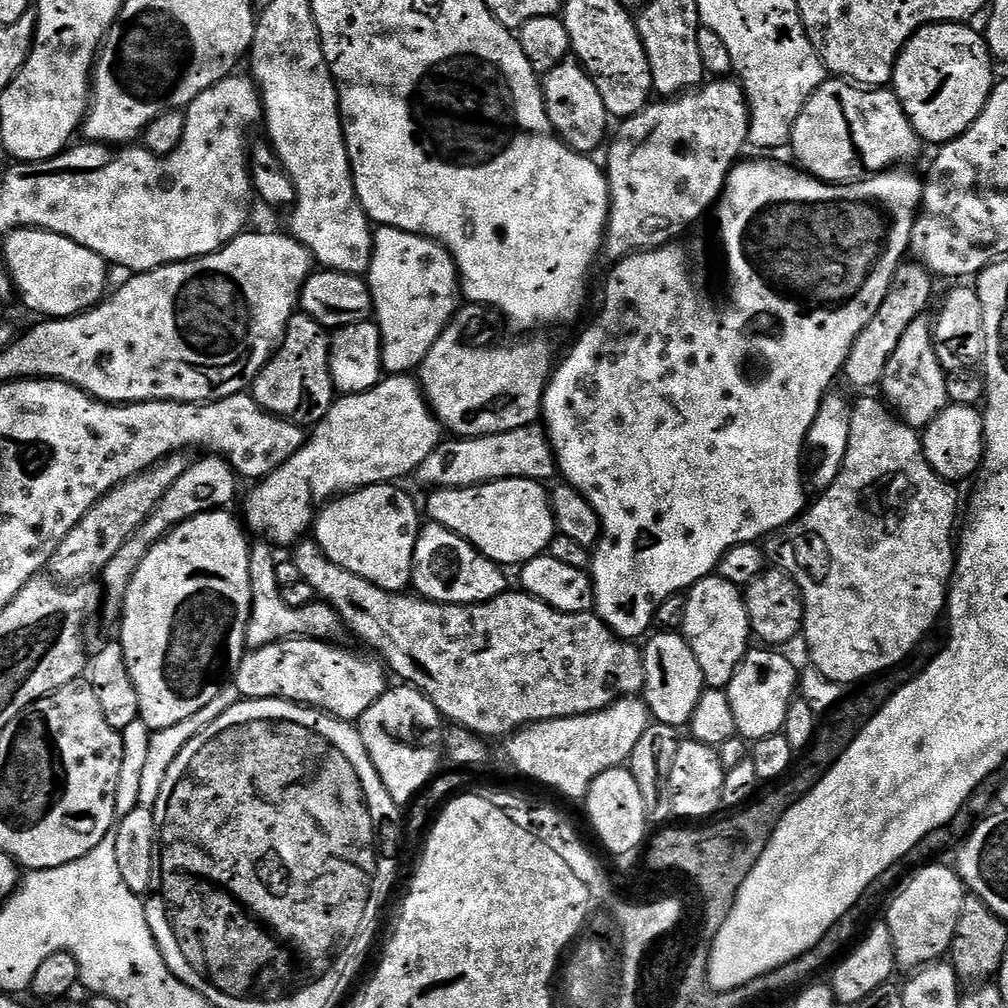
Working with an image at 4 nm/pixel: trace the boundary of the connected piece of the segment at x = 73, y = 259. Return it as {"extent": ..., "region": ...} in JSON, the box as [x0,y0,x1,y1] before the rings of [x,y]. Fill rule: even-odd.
{"extent":[3,228,110,318],"region":[[[18,228],[3,237],[3,263],[8,265],[8,275],[11,283],[20,291],[20,300],[32,312],[41,312],[44,318],[63,318],[78,316],[81,312],[96,307],[105,299],[108,288],[108,271],[110,265],[94,250],[86,250],[86,246],[78,246],[70,238],[62,234],[44,232],[40,228]]]}

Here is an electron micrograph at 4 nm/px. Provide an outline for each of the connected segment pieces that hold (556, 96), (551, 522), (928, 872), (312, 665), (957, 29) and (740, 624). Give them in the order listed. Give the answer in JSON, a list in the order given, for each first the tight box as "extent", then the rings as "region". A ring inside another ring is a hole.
[{"extent":[542,58,610,154],"region":[[[572,58],[562,61],[543,77],[542,91],[552,129],[569,148],[573,148],[575,152],[592,154],[600,143],[605,143],[610,123],[606,102],[602,102],[602,94],[598,94],[598,86],[594,86],[583,64]]]},{"extent":[426,480,558,566],"region":[[[495,480],[472,488],[437,488],[429,496],[432,496],[428,500],[428,512],[426,508],[429,521],[446,526],[446,530],[470,541],[482,555],[501,566],[523,566],[527,560],[545,555],[558,535],[549,489],[539,480]]]},{"extent":[886,862,966,970],"region":[[[928,862],[917,867],[916,873],[907,877],[908,885],[906,880],[903,887],[891,897],[893,900],[888,908],[886,923],[892,939],[892,951],[896,953],[897,969],[919,970],[925,964],[949,955],[954,930],[958,930],[958,914],[962,914],[966,889],[955,867],[948,865],[947,868],[944,864],[936,863]]]},{"extent":[234,638,386,722],"region":[[[299,638],[279,640],[277,644],[254,648],[245,654],[236,671],[234,686],[245,700],[291,700],[293,704],[318,708],[321,712],[338,717],[339,720],[356,722],[386,691],[386,683],[384,684],[386,668],[379,659],[376,660],[371,660],[368,656],[359,656],[348,648],[339,648],[336,642]]]},{"extent":[891,22,994,146],"region":[[[949,22],[947,24],[927,24],[925,28],[919,28],[919,30],[905,42],[904,49],[901,50],[900,57],[896,59],[892,70],[891,91],[895,92],[896,97],[900,100],[900,105],[903,106],[905,114],[910,118],[916,135],[920,137],[921,141],[928,143],[929,140],[930,143],[936,144],[935,146],[943,146],[947,144],[948,141],[961,136],[962,133],[976,121],[978,114],[982,114],[982,110],[986,106],[986,102],[990,98],[994,87],[994,79],[992,80],[992,64],[994,65],[994,57],[988,50],[988,41],[981,33],[979,36],[974,29],[968,27],[972,26],[964,22]]]},{"extent":[682,574,752,689],"region":[[[713,574],[688,589],[686,595],[688,601],[684,611],[682,635],[688,641],[690,650],[694,650],[694,658],[698,658],[698,666],[702,666],[705,685],[708,688],[727,689],[730,678],[734,678],[734,670],[738,670],[738,666],[744,661],[744,655],[750,651],[748,640],[750,641],[752,636],[752,628],[748,625],[745,593],[737,585],[726,582],[718,574]]]}]

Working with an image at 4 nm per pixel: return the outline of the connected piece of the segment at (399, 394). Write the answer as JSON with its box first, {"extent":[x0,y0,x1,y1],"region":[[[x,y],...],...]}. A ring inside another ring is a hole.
{"extent":[244,374,442,546],"region":[[[392,374],[381,379],[369,392],[353,392],[333,399],[324,419],[311,429],[303,446],[278,470],[264,477],[244,500],[244,516],[247,527],[265,536],[273,545],[292,546],[313,527],[318,510],[337,494],[355,492],[358,488],[369,488],[375,484],[391,484],[399,476],[411,477],[416,468],[442,443],[442,425],[428,407],[428,401],[417,381],[408,374]]]}

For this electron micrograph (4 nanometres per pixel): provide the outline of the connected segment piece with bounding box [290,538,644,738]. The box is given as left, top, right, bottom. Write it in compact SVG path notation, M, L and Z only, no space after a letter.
M304 538L291 549L290 558L294 566L298 566L298 574L303 583L310 585L316 591L317 597L321 601L327 602L339 613L341 621L345 625L352 627L352 632L360 640L368 640L372 648L377 648L381 652L383 663L387 665L396 676L401 676L401 681L407 682L413 688L419 688L425 696L431 700L433 706L440 711L441 717L445 721L453 720L453 725L467 728L469 732L481 737L501 736L507 738L513 732L528 727L530 724L541 724L547 720L561 720L571 716L585 716L591 712L600 712L604 708L609 708L616 700L635 697L643 693L644 690L644 654L633 641L623 639L616 635L595 611L590 612L559 612L554 610L546 602L538 598L529 596L523 590L505 590L496 600L491 600L485 604L433 604L431 600L423 599L415 594L401 594L399 592L387 592L370 582L366 578L358 578L358 574L350 574L342 566L330 562L326 554L316 543L315 539Z

